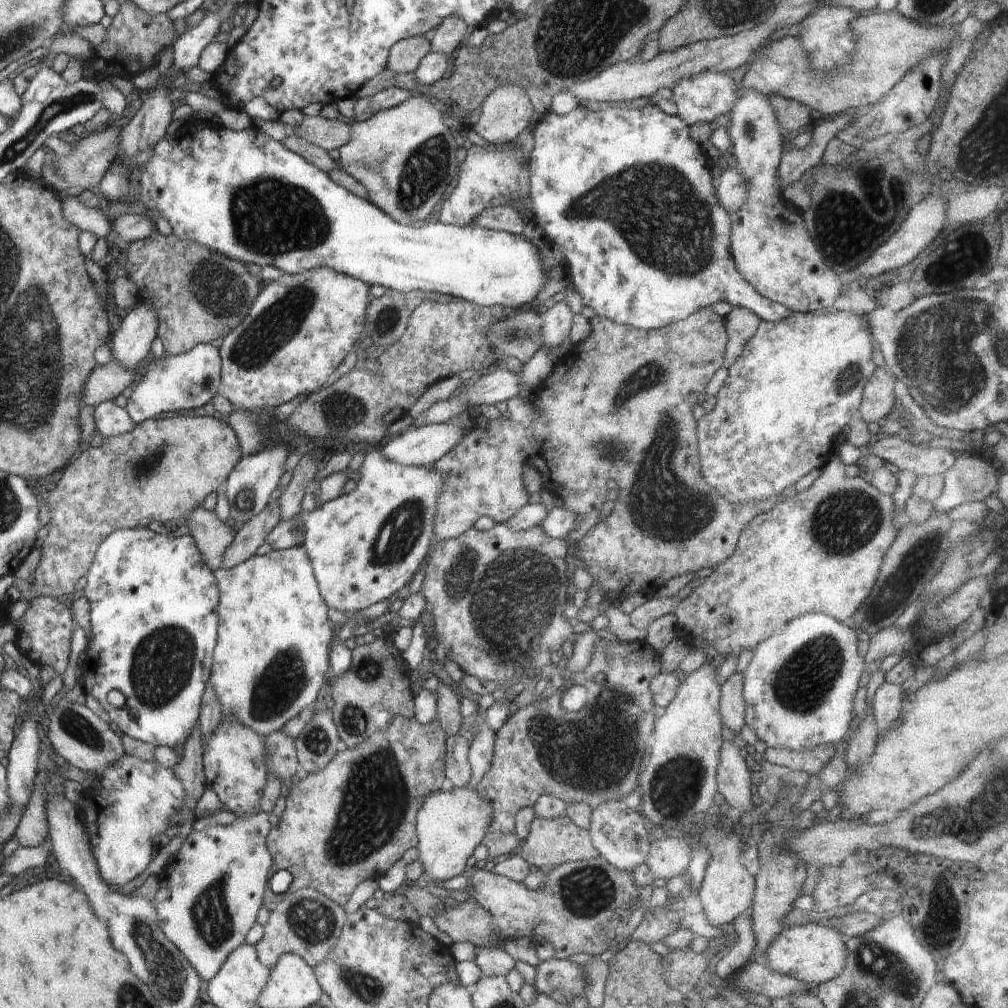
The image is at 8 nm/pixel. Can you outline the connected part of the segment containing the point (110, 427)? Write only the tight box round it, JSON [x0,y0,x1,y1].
[93,401,135,437]

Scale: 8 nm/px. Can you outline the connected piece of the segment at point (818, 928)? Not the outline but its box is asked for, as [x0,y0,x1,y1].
[763,923,846,988]

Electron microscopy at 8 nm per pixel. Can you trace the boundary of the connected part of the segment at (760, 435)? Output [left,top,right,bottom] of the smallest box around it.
[696,310,877,504]

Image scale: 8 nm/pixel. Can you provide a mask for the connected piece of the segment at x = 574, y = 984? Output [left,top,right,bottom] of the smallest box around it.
[533,959,584,1004]

